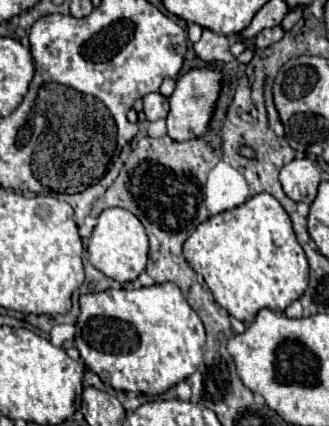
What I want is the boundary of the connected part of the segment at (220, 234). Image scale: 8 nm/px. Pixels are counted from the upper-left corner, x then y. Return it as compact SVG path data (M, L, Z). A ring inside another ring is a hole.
M269 193L253 195L243 205L199 223L195 233L185 241L183 255L203 275L215 301L243 323L251 323L265 307L283 313L301 297L309 283L309 263L295 239L291 219Z

